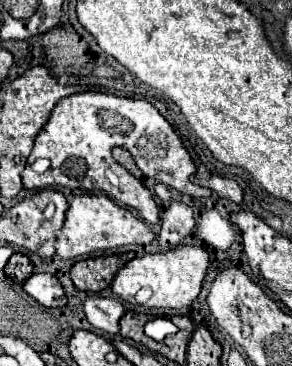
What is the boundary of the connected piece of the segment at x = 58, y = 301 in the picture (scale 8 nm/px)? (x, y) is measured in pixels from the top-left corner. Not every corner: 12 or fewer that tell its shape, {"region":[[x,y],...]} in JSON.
{"region":[[33,274],[23,288],[43,306],[61,308],[65,292],[53,274]]}

